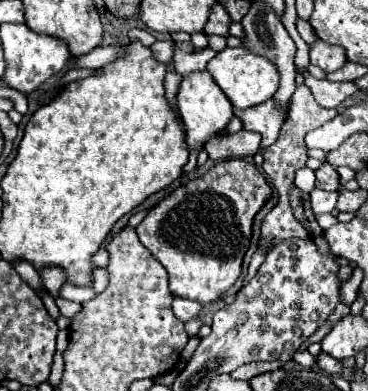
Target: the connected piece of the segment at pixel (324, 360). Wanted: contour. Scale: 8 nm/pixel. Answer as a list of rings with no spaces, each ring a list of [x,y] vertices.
[[[320,353],[320,355],[316,357],[316,365],[318,365],[322,371],[330,373],[330,375],[338,375],[338,373],[342,371],[342,363],[336,361],[334,357],[326,355],[326,353]]]

